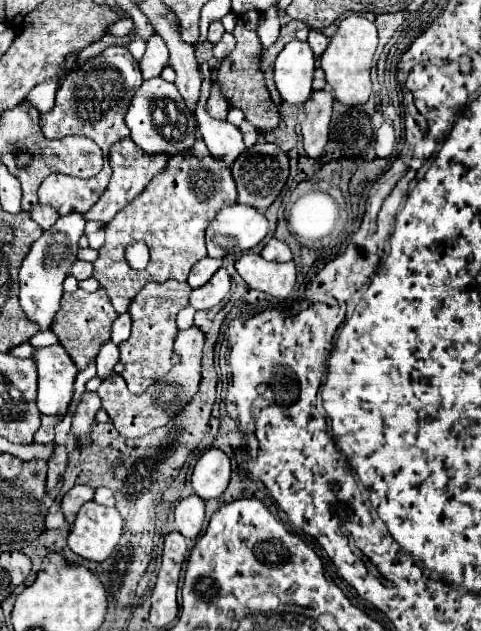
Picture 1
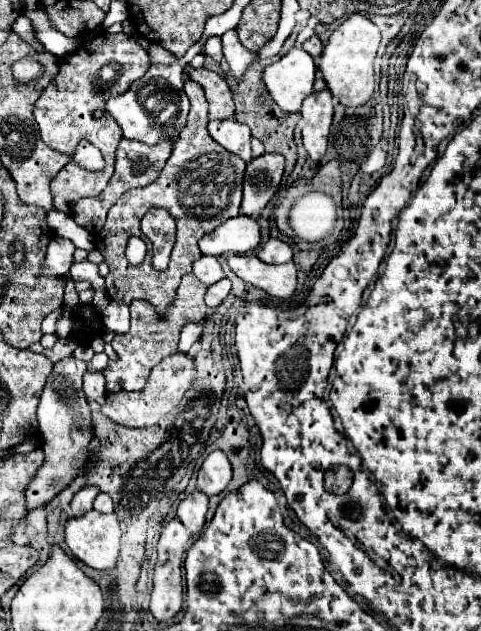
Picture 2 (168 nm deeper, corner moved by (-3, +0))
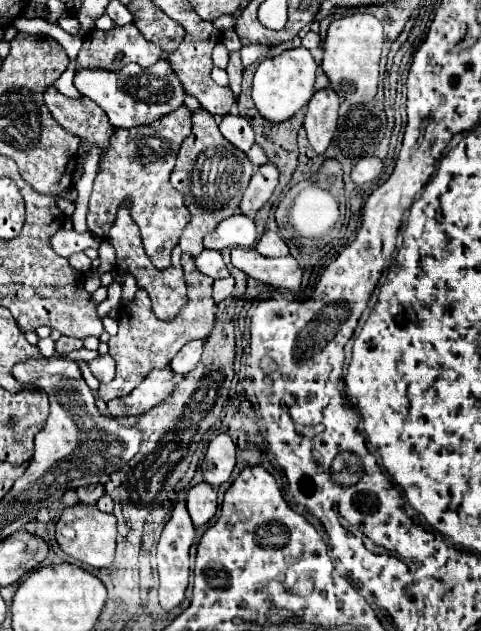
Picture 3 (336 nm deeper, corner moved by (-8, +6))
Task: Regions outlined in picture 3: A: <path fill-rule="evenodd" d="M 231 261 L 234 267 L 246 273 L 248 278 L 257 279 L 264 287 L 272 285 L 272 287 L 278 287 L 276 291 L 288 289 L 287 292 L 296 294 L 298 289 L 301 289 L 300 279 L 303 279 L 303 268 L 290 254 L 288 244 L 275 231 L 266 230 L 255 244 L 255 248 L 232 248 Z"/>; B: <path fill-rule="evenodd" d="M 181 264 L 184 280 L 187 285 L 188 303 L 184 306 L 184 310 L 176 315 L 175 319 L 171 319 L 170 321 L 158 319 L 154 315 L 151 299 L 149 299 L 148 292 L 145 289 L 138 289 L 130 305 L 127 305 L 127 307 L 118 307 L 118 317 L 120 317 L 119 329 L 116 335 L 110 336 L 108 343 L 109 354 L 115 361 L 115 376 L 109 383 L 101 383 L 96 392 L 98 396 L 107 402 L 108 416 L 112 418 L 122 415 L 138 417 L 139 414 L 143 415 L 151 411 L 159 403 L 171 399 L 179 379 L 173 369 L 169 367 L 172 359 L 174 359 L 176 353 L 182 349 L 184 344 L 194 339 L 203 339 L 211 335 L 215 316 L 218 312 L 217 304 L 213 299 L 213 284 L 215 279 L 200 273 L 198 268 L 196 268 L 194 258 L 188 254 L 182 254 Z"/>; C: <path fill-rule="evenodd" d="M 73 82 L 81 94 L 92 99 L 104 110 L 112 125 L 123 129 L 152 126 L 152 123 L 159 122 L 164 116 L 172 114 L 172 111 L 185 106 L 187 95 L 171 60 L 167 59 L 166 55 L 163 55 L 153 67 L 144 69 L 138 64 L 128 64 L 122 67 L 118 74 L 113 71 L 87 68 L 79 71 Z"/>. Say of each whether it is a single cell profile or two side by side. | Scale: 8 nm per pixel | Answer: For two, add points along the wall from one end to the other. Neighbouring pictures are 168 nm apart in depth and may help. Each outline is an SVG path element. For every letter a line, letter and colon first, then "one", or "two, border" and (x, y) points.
A: two, border (254, 248), (264, 256), (276, 257), (289, 254)
B: two, border (168, 366), (155, 367), (129, 392), (123, 396), (112, 398), (107, 402)
C: one

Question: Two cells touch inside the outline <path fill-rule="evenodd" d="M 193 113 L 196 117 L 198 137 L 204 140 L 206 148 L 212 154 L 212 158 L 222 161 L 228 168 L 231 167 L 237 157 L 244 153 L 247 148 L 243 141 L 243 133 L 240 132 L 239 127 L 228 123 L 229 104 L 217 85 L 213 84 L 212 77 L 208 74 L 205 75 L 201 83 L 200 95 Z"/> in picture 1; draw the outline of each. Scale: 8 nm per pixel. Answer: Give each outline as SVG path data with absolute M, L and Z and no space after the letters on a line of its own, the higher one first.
M206 74L201 83L200 95L193 110L197 122L198 137L204 140L212 158L222 161L229 168L247 148L239 127L231 125L228 120L218 121L208 115L205 107L207 97L211 92L211 86L213 86L212 77Z
M216 84L211 86L211 92L207 97L206 107L208 115L215 120L225 121L229 113L229 104Z

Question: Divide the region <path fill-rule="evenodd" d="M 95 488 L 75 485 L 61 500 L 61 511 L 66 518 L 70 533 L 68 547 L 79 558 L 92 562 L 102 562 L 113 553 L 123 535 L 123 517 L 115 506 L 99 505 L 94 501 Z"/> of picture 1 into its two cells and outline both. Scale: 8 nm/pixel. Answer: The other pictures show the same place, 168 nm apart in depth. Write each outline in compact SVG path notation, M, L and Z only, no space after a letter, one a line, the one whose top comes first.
M75 485L69 489L66 495L61 500L61 511L66 518L68 527L73 526L80 508L87 503L93 501L95 488L88 487L87 485Z
M87 501L69 527L68 547L79 558L102 562L113 553L123 535L123 517L115 506Z

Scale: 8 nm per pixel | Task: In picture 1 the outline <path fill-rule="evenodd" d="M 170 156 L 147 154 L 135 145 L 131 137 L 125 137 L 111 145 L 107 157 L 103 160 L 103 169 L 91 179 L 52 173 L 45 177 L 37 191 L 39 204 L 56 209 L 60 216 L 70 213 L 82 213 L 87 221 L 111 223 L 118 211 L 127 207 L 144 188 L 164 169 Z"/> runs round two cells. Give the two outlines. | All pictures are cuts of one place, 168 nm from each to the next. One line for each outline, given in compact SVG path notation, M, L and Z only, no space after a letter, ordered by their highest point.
M129 136L113 143L107 157L105 157L112 168L111 179L106 186L104 194L100 196L100 200L87 213L84 213L85 220L101 221L105 224L111 223L118 211L127 207L137 195L144 191L144 188L152 179L166 169L169 158L170 156L164 154L145 153L140 147L135 145Z
M103 160L103 169L91 179L52 173L45 177L37 191L39 204L56 209L60 216L70 213L87 213L104 194L112 174L108 160Z

